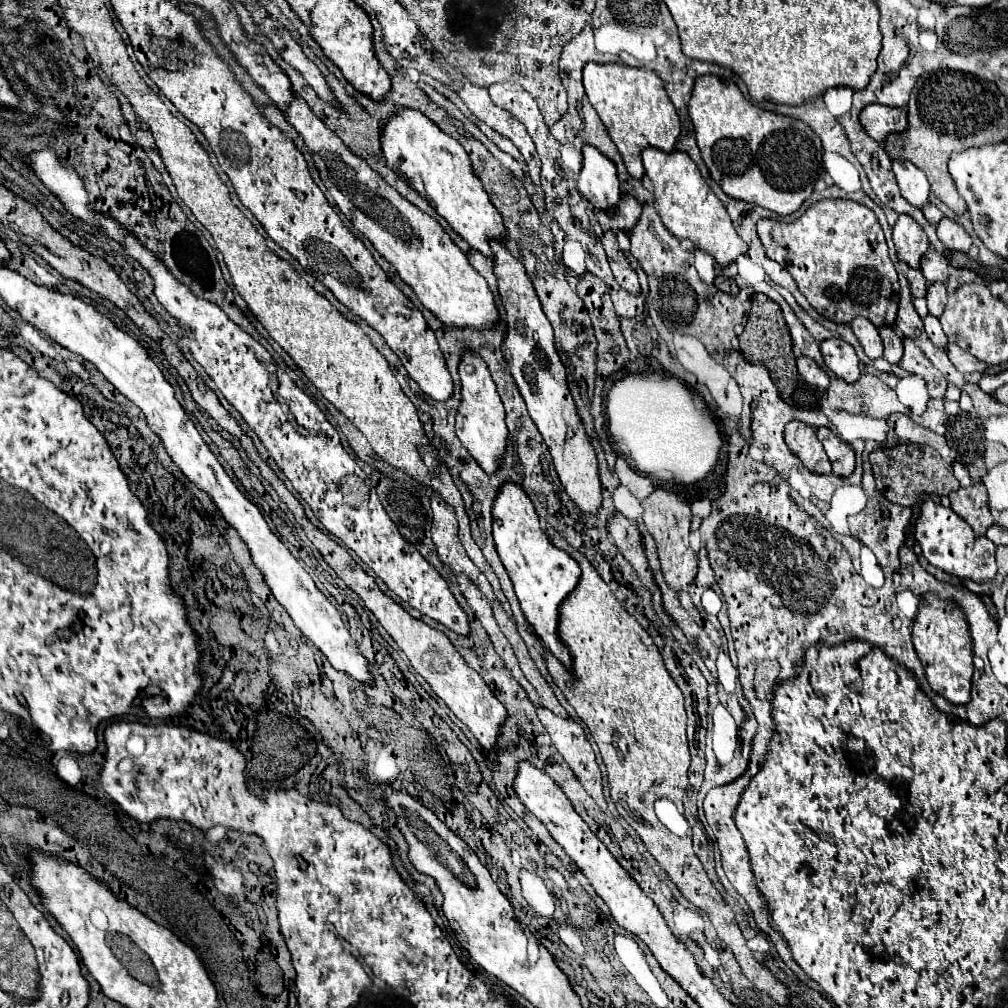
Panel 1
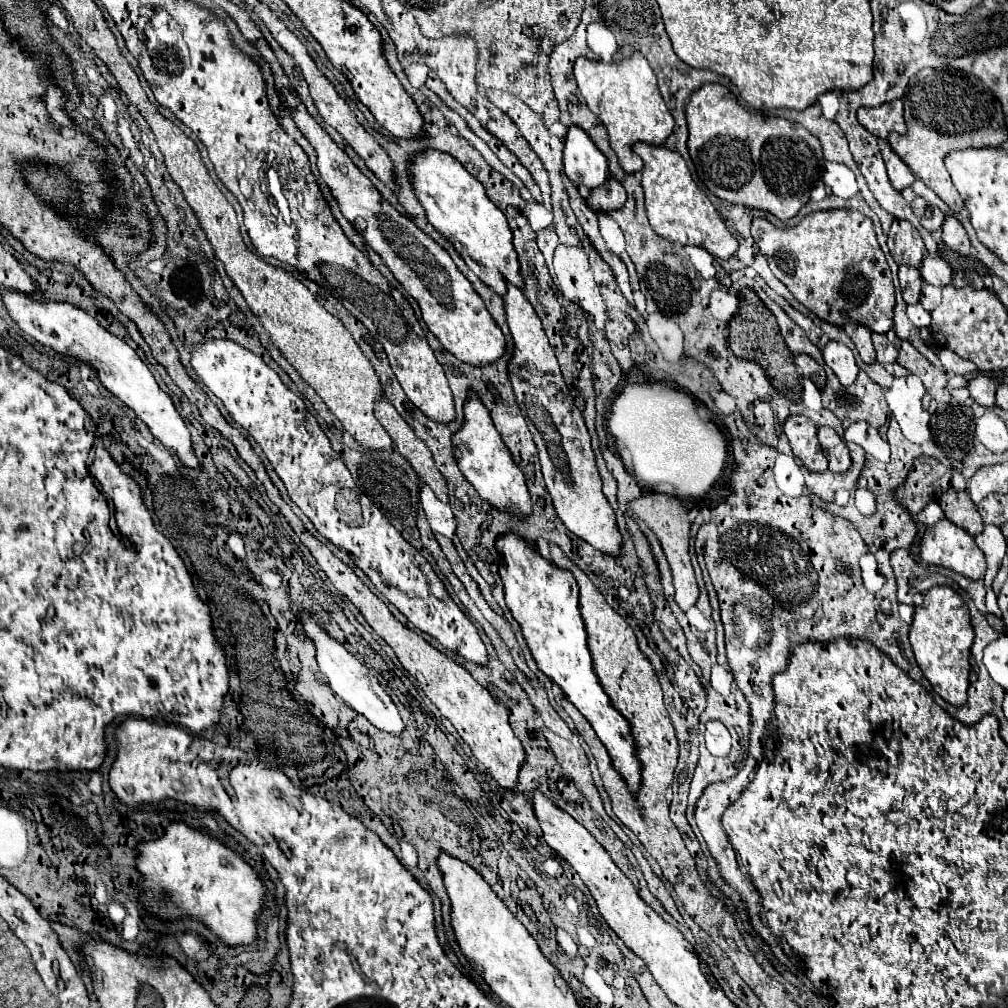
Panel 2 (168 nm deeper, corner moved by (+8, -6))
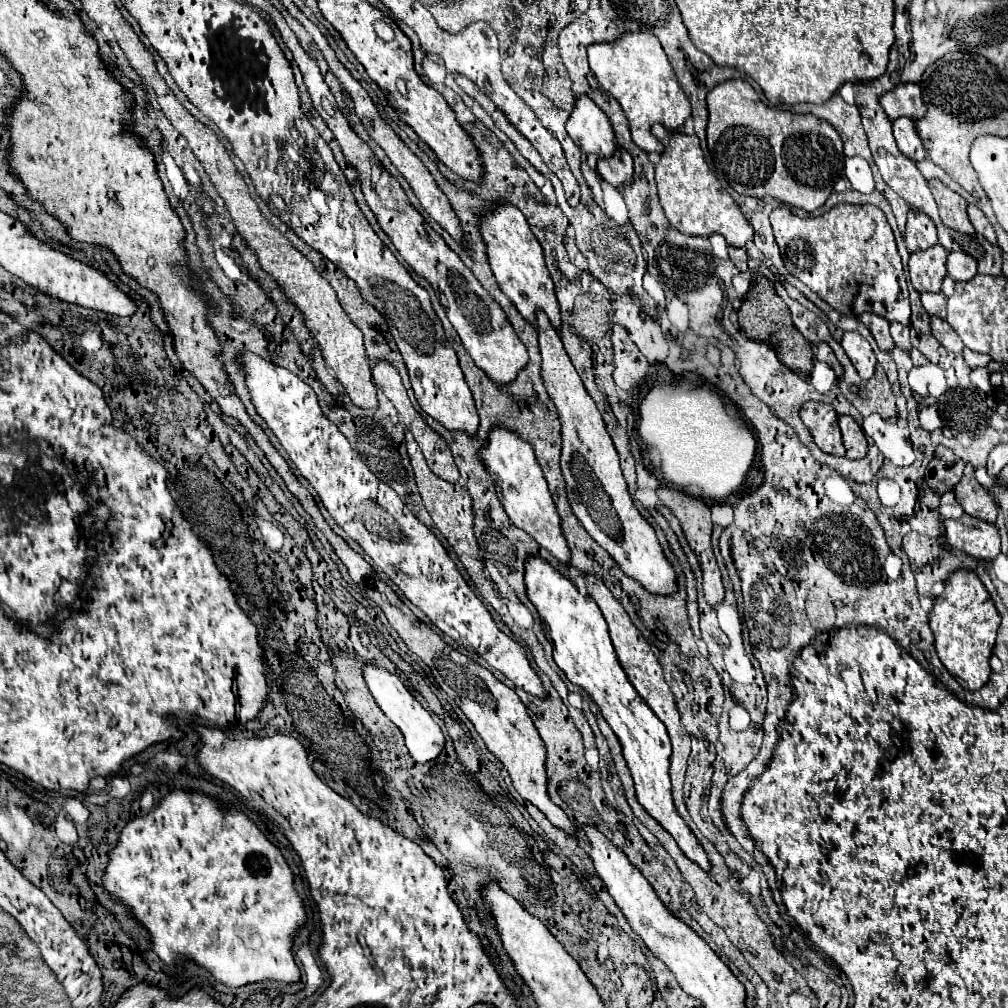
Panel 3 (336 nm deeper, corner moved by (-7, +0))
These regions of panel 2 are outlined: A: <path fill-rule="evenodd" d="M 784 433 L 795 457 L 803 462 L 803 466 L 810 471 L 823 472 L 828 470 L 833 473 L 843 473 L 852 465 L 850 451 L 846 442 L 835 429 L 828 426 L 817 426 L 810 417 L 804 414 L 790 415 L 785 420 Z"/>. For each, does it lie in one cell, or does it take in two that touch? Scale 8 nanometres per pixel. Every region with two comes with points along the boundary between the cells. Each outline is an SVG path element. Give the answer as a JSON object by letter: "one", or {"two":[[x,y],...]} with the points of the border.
{"A":{"two":[[818,426],[816,432],[817,439],[827,460],[828,469]]}}

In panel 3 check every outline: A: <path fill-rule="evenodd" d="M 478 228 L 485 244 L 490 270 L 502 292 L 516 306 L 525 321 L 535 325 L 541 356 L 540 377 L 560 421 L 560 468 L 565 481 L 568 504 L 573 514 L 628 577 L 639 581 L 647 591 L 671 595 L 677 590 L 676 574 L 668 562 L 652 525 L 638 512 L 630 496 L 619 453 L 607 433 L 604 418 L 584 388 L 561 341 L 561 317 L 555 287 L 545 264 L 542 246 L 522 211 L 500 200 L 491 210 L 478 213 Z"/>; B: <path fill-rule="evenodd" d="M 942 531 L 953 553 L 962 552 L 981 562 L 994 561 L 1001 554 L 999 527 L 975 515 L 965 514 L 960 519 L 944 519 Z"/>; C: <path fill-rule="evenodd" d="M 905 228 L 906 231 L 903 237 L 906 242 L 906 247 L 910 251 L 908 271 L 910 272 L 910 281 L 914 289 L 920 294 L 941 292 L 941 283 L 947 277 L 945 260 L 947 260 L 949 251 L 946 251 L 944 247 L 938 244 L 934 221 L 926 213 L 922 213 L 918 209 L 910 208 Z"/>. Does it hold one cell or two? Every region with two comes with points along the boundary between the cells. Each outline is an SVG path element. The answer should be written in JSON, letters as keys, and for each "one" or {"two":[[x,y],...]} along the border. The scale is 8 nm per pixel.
{"A":{"two":[[535,324],[534,312],[538,307],[558,330]]},"B":"one","C":{"two":[[937,244],[923,250],[910,254]]}}

